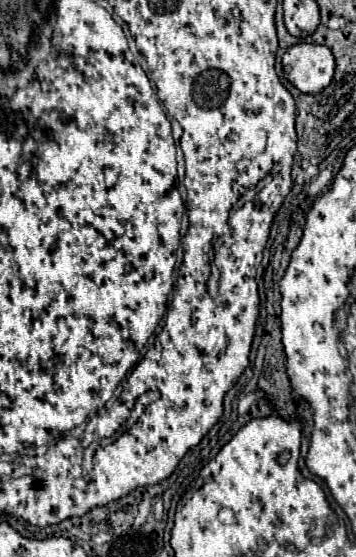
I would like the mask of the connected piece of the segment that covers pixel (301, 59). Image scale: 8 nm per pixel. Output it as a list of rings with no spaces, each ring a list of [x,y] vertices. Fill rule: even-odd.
[[[297,43],[283,55],[283,73],[301,93],[323,91],[335,71],[335,57],[325,45]]]

